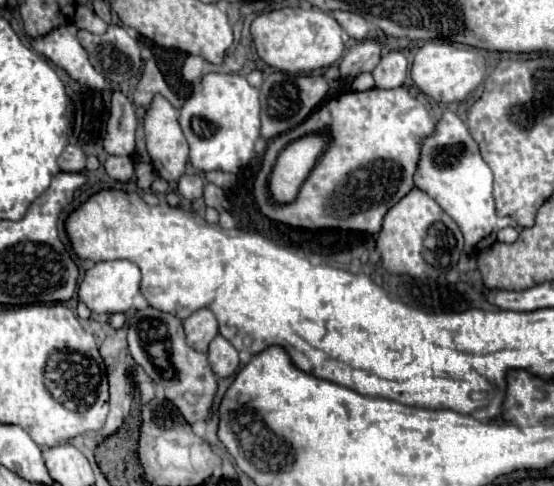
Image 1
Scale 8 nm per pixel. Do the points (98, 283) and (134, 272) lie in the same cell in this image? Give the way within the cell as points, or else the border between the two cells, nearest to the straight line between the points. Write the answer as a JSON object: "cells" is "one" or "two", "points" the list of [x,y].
{"cells":"one","points":[[117,272]]}

